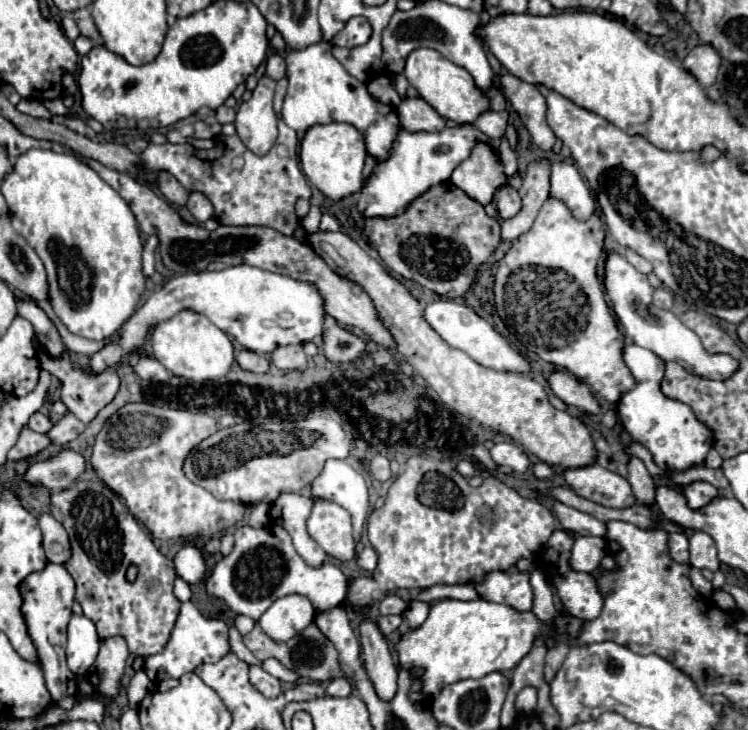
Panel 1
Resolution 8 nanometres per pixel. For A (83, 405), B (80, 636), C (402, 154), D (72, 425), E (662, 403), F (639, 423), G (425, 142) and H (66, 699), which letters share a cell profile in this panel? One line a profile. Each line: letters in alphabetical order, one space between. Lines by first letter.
A
B
C G
D
E F
H

